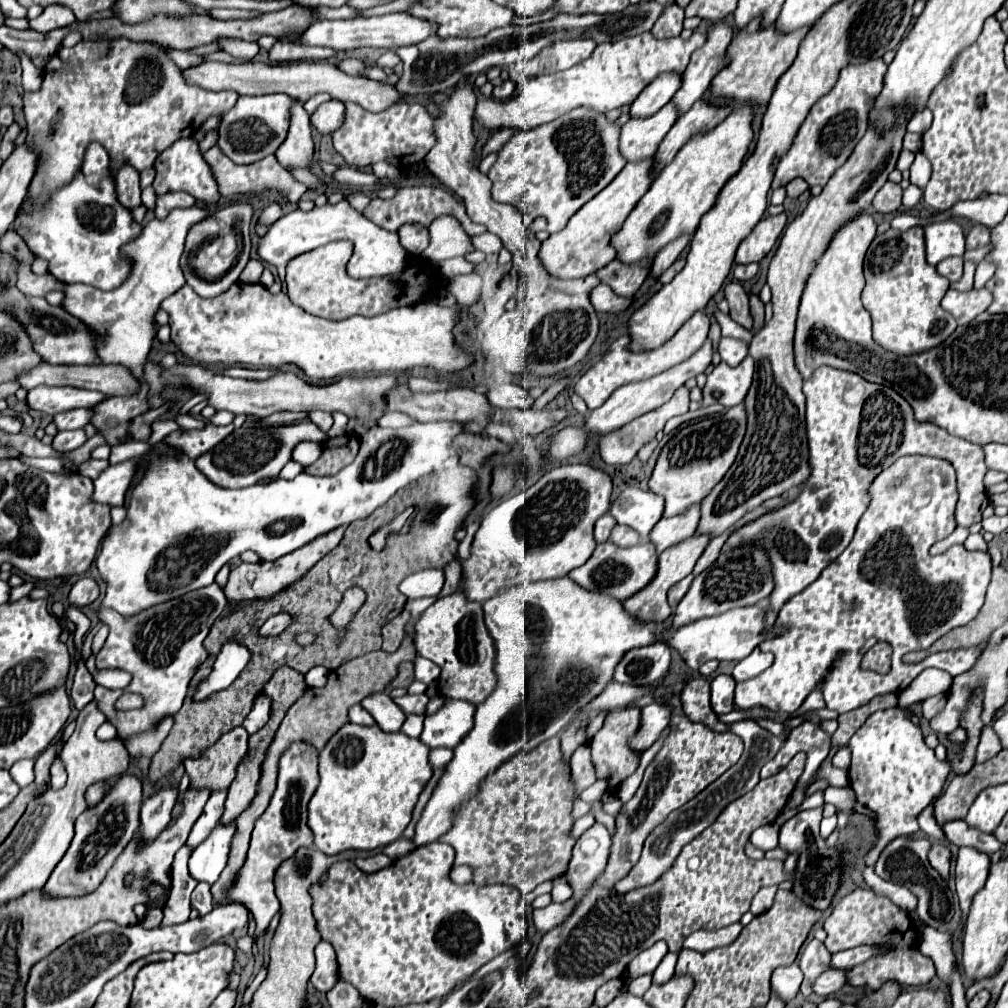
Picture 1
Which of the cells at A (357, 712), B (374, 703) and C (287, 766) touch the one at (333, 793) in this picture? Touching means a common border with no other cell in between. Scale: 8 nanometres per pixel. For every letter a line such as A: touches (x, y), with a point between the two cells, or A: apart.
A: touches (361, 724)
B: touches (385, 731)
C: touches (311, 798)

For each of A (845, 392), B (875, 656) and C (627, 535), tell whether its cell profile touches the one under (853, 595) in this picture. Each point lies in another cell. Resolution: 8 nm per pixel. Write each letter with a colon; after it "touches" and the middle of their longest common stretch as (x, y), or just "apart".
A: touches (867, 508)
B: touches (874, 670)
C: apart

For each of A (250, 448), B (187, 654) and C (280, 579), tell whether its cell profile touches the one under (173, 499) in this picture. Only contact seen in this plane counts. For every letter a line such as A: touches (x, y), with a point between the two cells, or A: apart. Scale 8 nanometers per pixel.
A: touches (217, 484)
B: touches (155, 604)
C: touches (305, 544)

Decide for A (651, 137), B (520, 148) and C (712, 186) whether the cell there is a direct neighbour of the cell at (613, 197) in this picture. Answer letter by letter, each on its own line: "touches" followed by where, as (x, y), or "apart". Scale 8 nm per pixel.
A: touches (641, 159)
B: touches (588, 200)
C: touches (627, 217)

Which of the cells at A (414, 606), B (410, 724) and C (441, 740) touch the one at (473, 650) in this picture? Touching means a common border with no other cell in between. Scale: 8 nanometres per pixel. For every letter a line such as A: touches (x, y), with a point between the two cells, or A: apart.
A: touches (427, 608)
B: apart
C: touches (462, 700)

